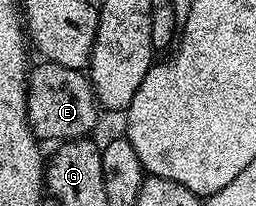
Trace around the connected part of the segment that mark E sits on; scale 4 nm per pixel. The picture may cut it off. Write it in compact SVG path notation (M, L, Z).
M42 60L40 64L34 64L29 71L29 125L33 134L42 143L61 143L76 141L79 137L89 137L97 125L97 109L99 110L97 96L93 93L93 82L82 70L63 67L54 61Z

